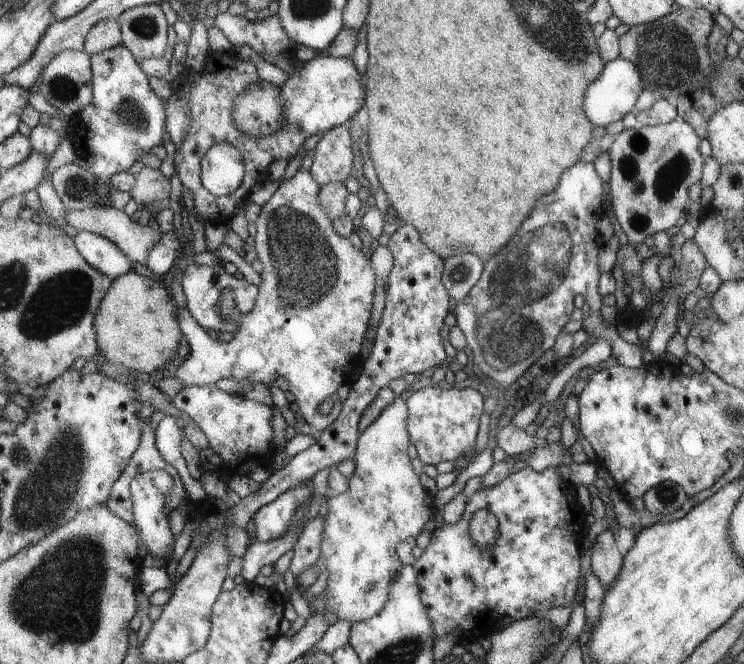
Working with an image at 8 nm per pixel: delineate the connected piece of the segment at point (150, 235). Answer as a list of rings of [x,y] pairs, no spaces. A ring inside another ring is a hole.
[[[108,205],[96,206],[81,211],[65,208],[65,222],[70,224],[70,226],[74,226],[78,231],[90,231],[91,233],[102,235],[104,238],[111,239],[133,263],[139,262],[143,265],[147,264],[149,253],[159,242],[162,233],[160,230],[154,230],[152,227],[143,226],[136,221],[132,221],[124,213],[124,210],[115,209]]]

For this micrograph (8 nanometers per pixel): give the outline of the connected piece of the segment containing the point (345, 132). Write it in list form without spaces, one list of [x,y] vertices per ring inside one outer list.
[[[344,125],[333,126],[317,142],[311,169],[321,185],[346,181],[352,168],[352,143],[350,130]]]

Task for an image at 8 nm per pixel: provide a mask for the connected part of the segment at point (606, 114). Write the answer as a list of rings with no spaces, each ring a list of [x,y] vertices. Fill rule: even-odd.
[[[619,54],[614,60],[606,62],[606,68],[602,74],[587,90],[585,113],[597,130],[601,131],[604,126],[607,127],[612,122],[622,119],[628,112],[635,111],[634,104],[643,89],[644,78],[639,67]]]

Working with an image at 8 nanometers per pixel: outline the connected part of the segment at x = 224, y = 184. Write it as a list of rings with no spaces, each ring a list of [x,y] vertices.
[[[228,143],[212,145],[202,158],[202,183],[217,197],[234,192],[242,184],[245,171],[243,154]]]

